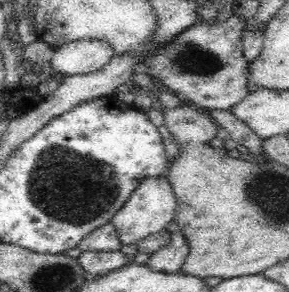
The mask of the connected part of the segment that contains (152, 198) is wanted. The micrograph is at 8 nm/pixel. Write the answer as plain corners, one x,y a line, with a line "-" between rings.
165,175
156,178
145,178
132,191
125,205
113,216
112,224
117,232
121,245
139,243
148,235
162,232
168,223
174,221
176,216
176,199
173,188

